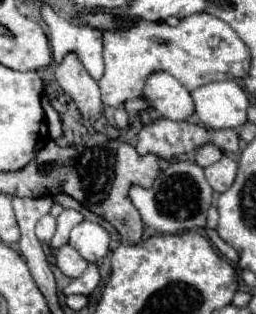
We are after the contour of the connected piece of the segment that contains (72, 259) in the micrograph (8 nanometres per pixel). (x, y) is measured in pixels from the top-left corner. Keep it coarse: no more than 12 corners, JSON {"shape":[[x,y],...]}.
{"shape":[[63,246],[57,258],[59,270],[79,278],[89,266],[77,250]]}

